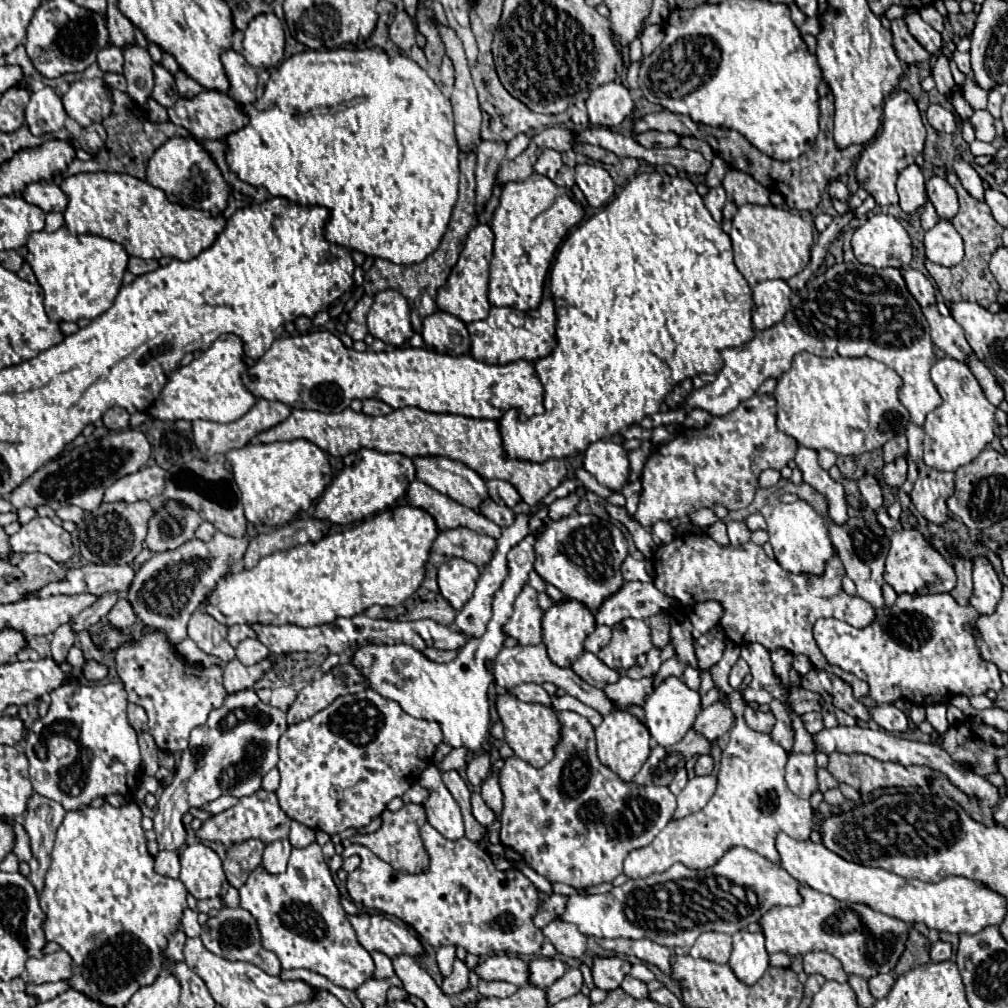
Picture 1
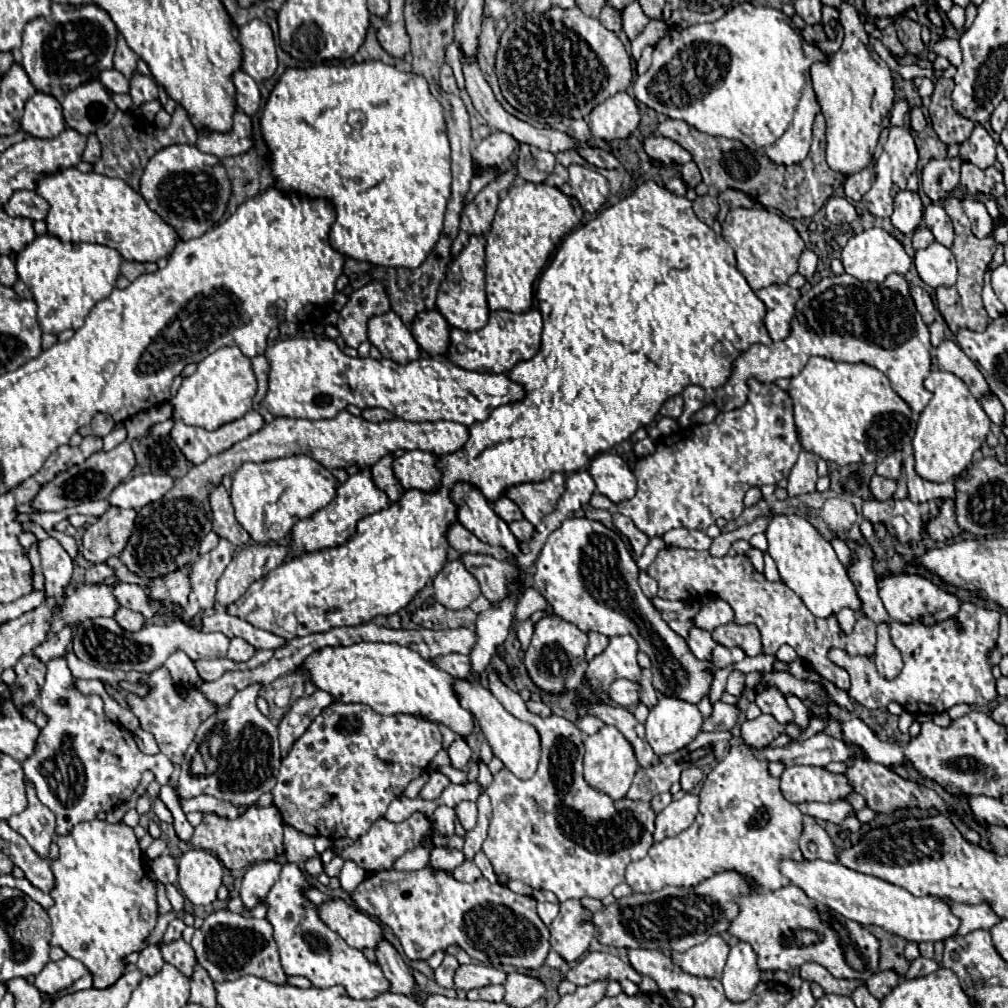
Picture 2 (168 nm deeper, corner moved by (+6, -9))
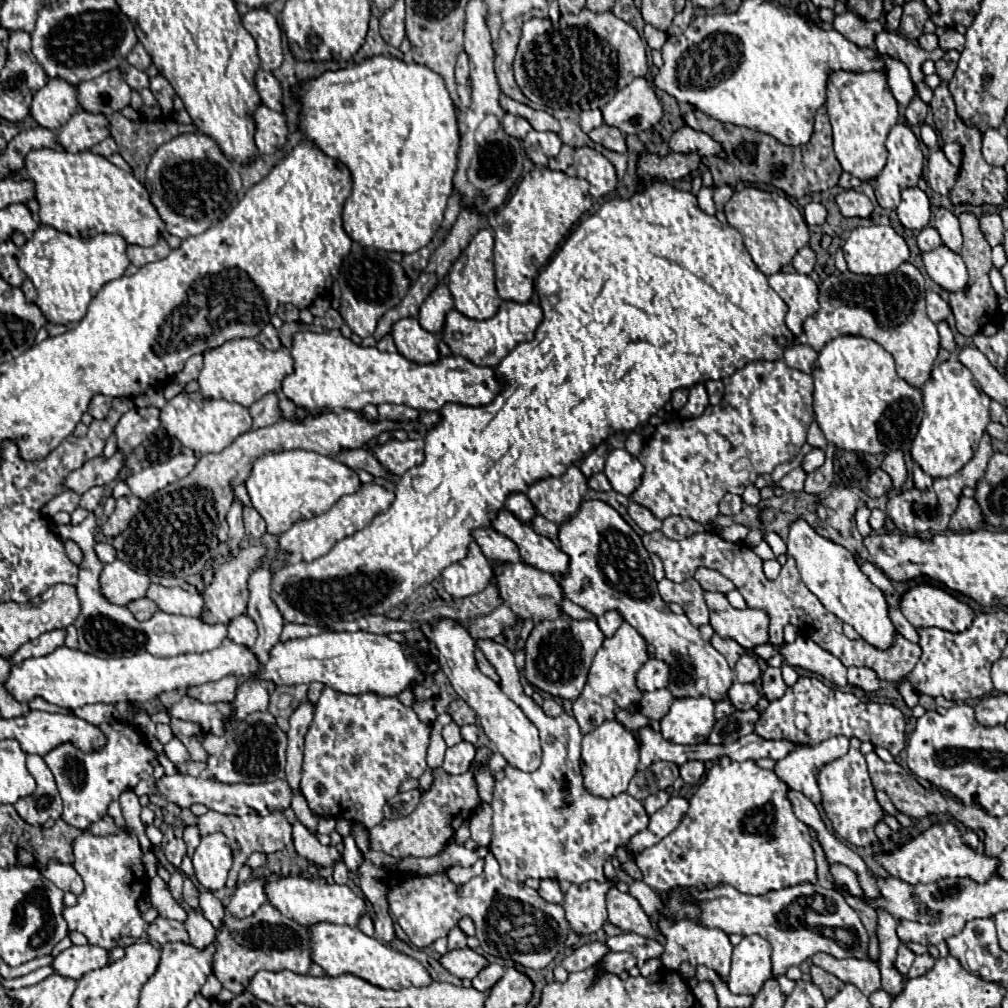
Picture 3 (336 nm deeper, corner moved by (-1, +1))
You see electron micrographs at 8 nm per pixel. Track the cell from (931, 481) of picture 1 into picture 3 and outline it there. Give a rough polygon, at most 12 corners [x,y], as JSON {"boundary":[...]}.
{"boundary":[[960,498],[950,530],[976,530],[984,522],[974,498]]}

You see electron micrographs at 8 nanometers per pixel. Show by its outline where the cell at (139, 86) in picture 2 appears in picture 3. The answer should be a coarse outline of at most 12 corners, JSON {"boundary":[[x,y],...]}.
{"boundary":[[164,76],[150,80],[150,90],[164,114],[174,110],[174,88]]}

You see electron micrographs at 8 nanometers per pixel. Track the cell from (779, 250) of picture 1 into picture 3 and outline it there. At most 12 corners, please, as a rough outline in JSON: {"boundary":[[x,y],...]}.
{"boundary":[[754,186],[726,202],[728,224],[766,276],[810,238],[788,198]]}

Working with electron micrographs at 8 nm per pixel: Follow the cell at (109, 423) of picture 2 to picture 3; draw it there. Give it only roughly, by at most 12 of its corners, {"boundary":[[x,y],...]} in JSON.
{"boundary":[[96,394],[88,406],[88,414],[98,420],[110,410],[110,396]]}

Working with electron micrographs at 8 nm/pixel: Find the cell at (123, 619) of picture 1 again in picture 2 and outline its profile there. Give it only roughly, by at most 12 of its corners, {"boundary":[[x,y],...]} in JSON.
{"boundary":[[119,608],[113,616],[127,632],[143,628],[143,616],[129,608]]}

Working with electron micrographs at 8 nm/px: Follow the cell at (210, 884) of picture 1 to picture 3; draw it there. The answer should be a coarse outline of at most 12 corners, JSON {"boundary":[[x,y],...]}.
{"boundary":[[222,832],[204,836],[192,856],[206,890],[224,888],[232,848]]}

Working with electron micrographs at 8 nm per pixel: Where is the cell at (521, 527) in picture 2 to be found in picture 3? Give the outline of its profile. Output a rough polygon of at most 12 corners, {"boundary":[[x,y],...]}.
{"boundary":[[544,516],[532,520],[534,532],[558,538],[558,526]]}

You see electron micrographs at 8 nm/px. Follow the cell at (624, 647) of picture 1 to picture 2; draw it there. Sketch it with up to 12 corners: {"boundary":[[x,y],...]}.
{"boundary":[[615,636],[589,662],[591,688],[605,698],[617,678],[641,680],[639,644]]}

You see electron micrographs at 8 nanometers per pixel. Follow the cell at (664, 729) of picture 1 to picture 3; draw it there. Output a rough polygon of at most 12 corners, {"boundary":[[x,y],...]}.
{"boundary":[[678,698],[660,732],[672,744],[702,744],[714,722],[710,698]]}

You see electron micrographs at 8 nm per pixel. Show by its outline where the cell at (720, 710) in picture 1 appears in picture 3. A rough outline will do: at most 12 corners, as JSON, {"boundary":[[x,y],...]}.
{"boundary":[[734,682],[728,698],[750,710],[762,698],[758,684]]}

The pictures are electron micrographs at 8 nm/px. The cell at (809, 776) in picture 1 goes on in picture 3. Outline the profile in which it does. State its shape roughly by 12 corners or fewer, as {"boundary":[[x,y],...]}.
{"boundary":[[862,742],[820,770],[822,808],[848,844],[884,820]]}

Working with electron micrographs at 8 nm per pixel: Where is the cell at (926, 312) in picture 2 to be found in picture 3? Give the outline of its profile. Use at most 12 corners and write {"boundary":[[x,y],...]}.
{"boundary":[[926,292],[932,322],[950,318],[952,310],[936,292]]}

